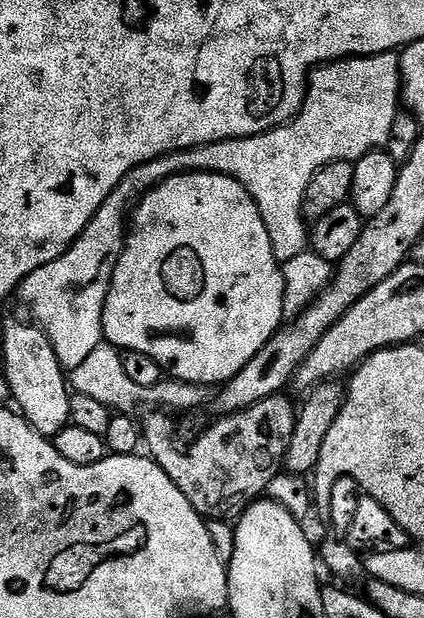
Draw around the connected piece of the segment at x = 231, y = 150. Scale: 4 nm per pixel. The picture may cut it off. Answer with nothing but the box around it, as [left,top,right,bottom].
[17,52,400,370]

